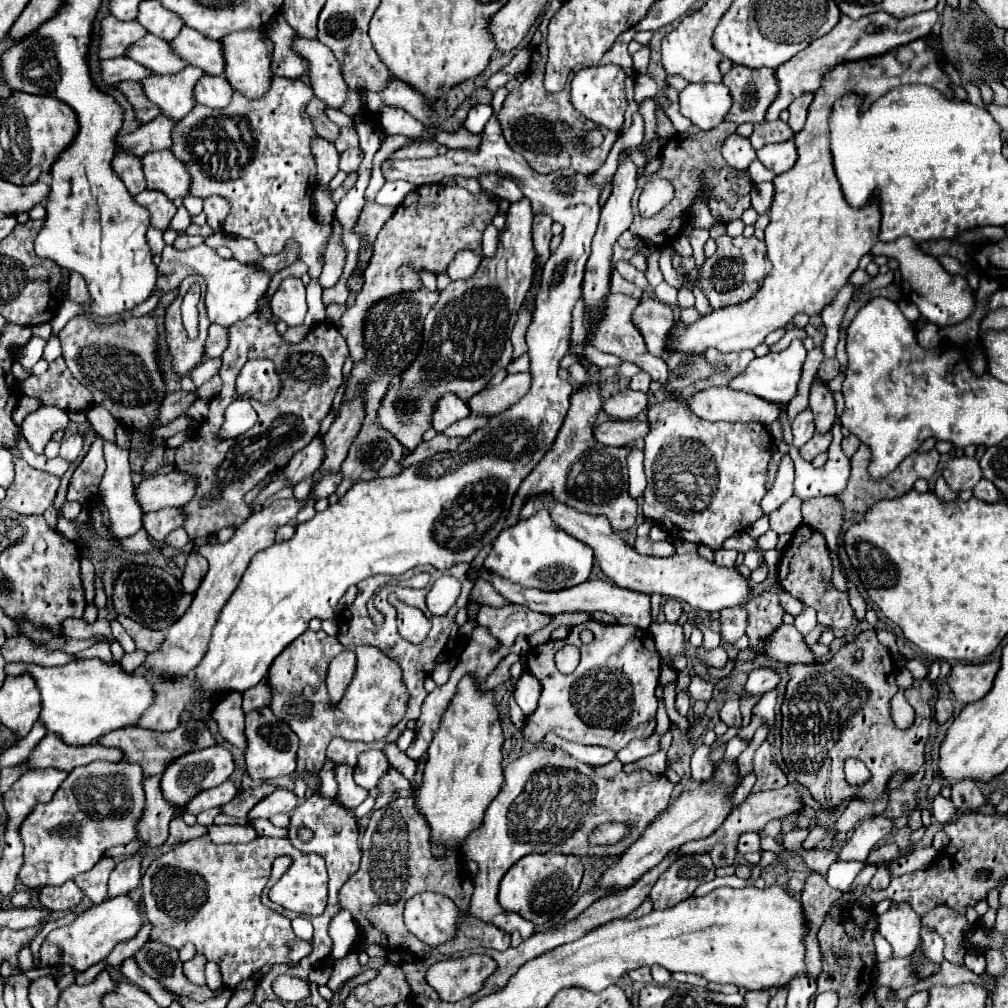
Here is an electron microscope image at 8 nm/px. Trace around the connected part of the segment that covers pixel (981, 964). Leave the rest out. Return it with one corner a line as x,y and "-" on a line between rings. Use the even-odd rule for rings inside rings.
970,949
970,951
966,951
966,955
964,955
964,963
966,963
966,967
968,967
970,971
974,971
976,975
984,973
986,961
984,961
984,955
982,955
980,951
976,951
976,949

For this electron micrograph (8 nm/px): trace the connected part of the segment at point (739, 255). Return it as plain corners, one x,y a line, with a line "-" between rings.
720,237
718,239
718,249
712,257
708,257
702,265
702,269
698,271
698,287
704,291
704,295
710,301
712,309
722,309
728,305
738,305
742,301
748,301
750,297
754,297
754,293
758,291
758,283
756,279
748,279
746,271
744,271
744,257
750,257
754,253
758,253
764,249
758,247
758,239
746,239
746,237

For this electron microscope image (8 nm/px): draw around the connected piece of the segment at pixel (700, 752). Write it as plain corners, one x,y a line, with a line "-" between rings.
700,743
696,747
692,755
692,779
694,781
706,781
706,777
710,777
710,773
714,771
714,761
710,753
712,753
712,745

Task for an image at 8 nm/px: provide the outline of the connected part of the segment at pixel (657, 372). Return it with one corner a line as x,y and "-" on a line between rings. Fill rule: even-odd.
610,295
606,297
606,309
604,309
604,317
602,321
598,323
596,331
594,331
594,339
592,339
592,345
598,347
600,351
604,353
612,353
616,357
620,357
622,361
628,361
628,363
634,363
638,365
640,369
644,369
646,373
650,373
652,379
660,381
660,383
666,383
668,379
668,369
666,369
666,363
662,363
662,359
650,355
650,351
646,349
646,343
644,343
644,337
642,333
638,331
638,327
634,327
632,323
632,313
634,309
638,307
638,299
630,297
630,295

